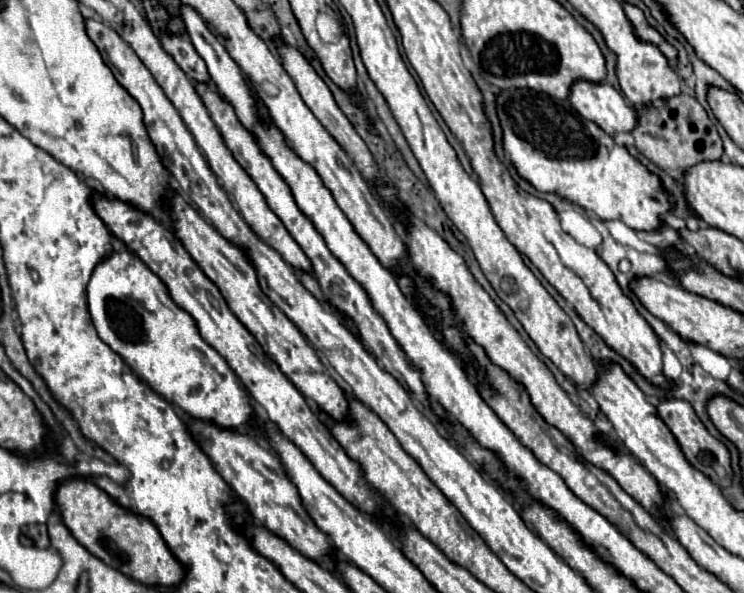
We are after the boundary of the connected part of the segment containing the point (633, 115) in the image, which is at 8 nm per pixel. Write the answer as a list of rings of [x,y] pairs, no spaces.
[[[576,81],[570,91],[572,107],[588,121],[594,121],[608,135],[630,133],[638,123],[638,113],[610,83]]]

